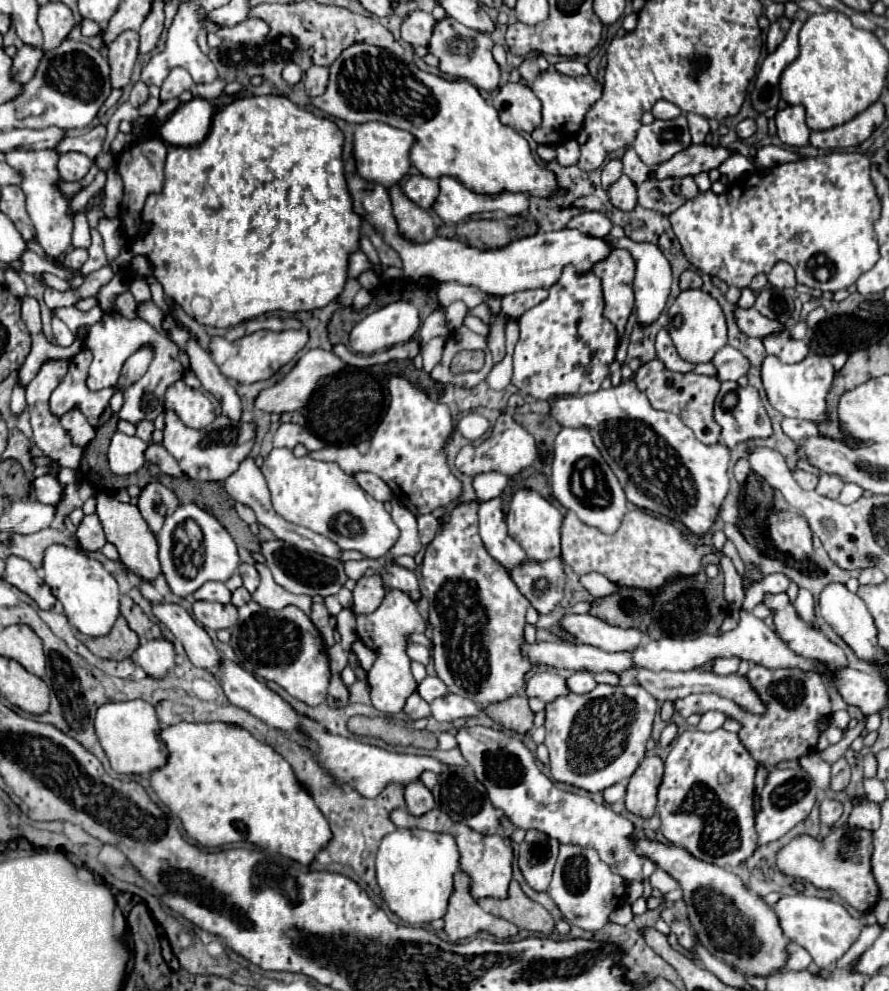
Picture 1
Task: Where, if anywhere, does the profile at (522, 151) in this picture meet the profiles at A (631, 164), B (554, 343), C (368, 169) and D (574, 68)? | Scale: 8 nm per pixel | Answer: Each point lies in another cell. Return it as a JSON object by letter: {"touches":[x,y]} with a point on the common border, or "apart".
{"A":"apart","B":"apart","C":{"touches":[398,128]},"D":"apart"}

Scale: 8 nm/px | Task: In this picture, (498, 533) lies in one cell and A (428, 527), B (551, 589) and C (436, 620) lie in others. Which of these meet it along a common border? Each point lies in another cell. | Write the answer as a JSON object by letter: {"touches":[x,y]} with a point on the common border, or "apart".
{"A":"apart","B":{"touches":[517,564]},"C":{"touches":[484,543]}}

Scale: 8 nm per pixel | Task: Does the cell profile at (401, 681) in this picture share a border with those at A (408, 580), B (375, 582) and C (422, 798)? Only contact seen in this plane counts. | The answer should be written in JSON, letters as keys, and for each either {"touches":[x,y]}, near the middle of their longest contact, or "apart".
{"A":{"touches":[403,592]},"B":{"touches":[375,608]},"C":"apart"}

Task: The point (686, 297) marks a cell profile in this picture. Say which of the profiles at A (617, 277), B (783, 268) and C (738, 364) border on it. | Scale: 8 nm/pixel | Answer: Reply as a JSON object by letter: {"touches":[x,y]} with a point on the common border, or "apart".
{"A":"apart","B":"apart","C":{"touches":[718,351]}}

